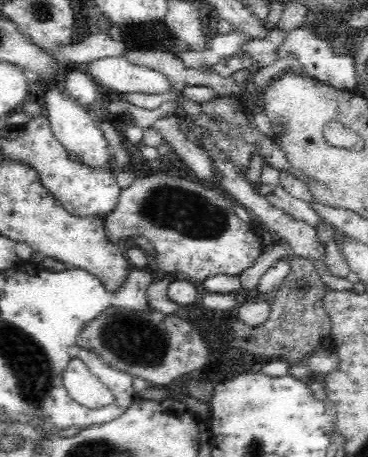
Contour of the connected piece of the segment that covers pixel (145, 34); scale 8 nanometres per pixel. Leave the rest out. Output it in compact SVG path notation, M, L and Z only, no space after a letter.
M163 18L125 26L121 40L133 41L135 50L159 49L171 53L179 59L178 54L181 51L191 51L190 46L164 24Z

